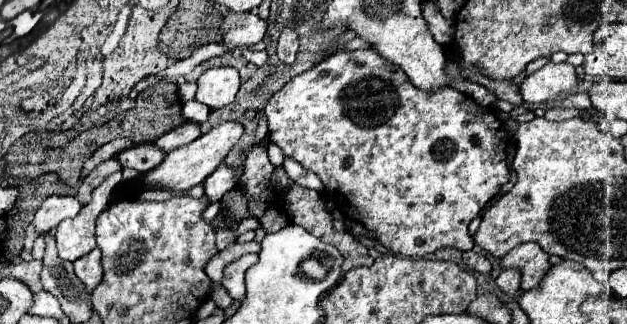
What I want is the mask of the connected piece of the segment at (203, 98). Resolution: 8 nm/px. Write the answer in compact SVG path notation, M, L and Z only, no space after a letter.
M222 66L204 70L198 78L196 100L206 104L210 110L224 108L234 102L234 96L240 88L240 76L236 68Z

